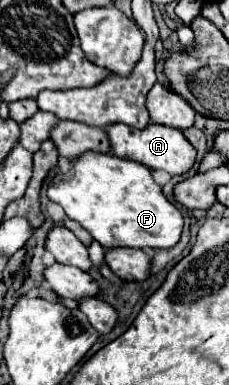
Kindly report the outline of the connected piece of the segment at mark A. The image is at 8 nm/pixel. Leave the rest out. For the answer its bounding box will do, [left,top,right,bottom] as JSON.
[105,122,197,176]

